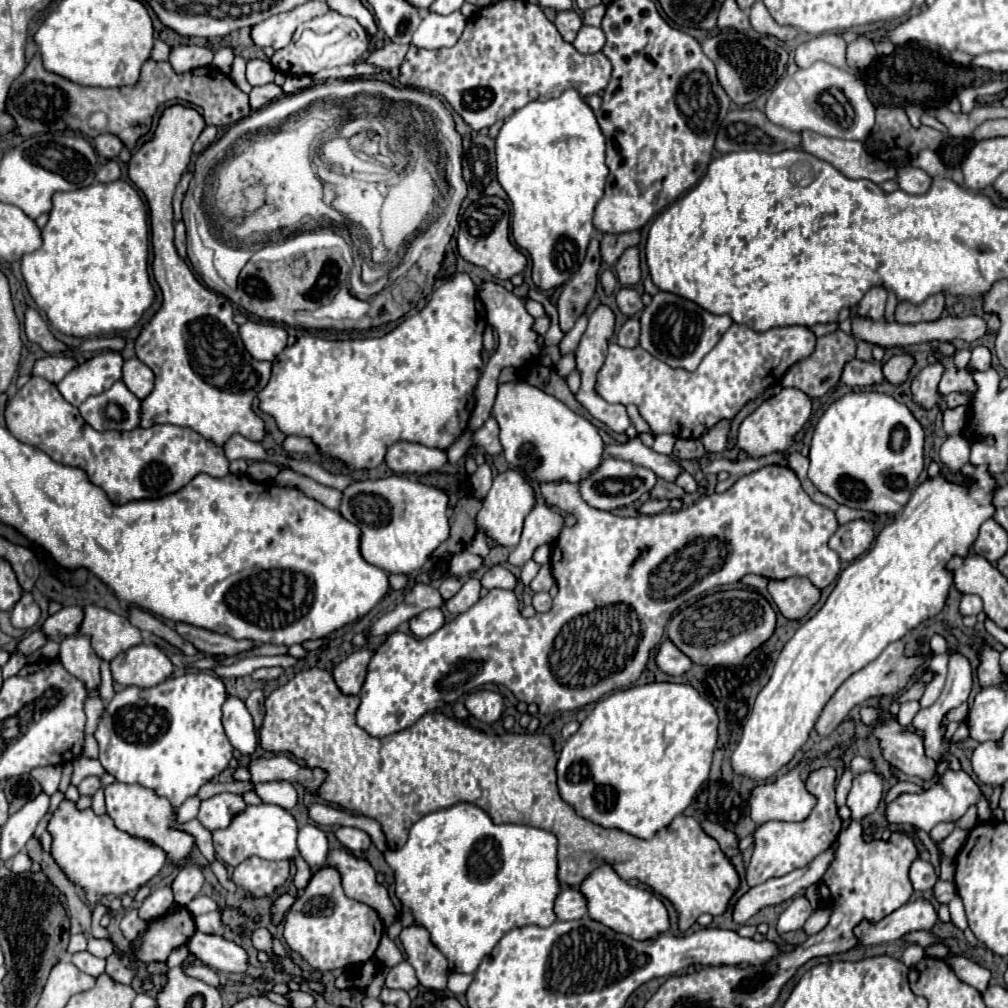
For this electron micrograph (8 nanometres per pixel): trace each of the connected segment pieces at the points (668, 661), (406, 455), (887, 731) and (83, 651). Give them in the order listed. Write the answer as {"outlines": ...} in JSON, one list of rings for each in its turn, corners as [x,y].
{"outlines":[[[[666,641],[656,655],[656,665],[668,675],[684,675],[690,671],[692,661],[672,641]]],[[[396,441],[388,447],[384,461],[394,473],[432,473],[438,471],[448,459],[446,451],[442,449],[424,447],[410,441]]],[[[878,705],[878,707],[860,707],[860,721],[872,729],[872,735],[880,743],[882,757],[890,765],[894,765],[896,769],[900,769],[902,773],[906,773],[910,777],[930,779],[934,775],[936,765],[930,765],[930,761],[926,761],[926,755],[924,755],[924,749],[922,749],[922,739],[914,731],[908,731],[908,727],[900,725],[896,715],[892,715],[886,707],[882,707],[882,705]]],[[[72,635],[60,643],[60,661],[64,669],[94,689],[100,685],[100,657],[90,645],[90,637]]]]}

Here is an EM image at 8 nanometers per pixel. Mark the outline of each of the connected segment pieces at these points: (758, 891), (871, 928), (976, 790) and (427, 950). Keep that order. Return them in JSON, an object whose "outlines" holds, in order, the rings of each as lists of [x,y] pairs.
{"outlines":[[[[830,847],[824,853],[820,853],[814,861],[810,861],[810,865],[796,869],[784,877],[778,879],[770,879],[762,885],[752,887],[734,907],[734,921],[736,923],[746,923],[756,911],[760,911],[766,905],[776,905],[782,903],[786,899],[792,899],[796,893],[800,893],[800,887],[808,887],[814,883],[820,883],[826,869],[830,867],[830,863],[834,861],[836,849]]],[[[916,899],[914,903],[906,903],[878,923],[862,921],[862,925],[854,929],[854,933],[860,939],[860,945],[878,945],[902,939],[912,931],[930,931],[936,923],[936,909],[926,899]]],[[[944,771],[942,779],[932,785],[930,789],[926,789],[924,793],[918,793],[918,795],[900,795],[898,799],[894,799],[888,809],[886,809],[886,817],[888,817],[888,823],[910,823],[922,831],[930,831],[934,825],[942,823],[942,821],[956,821],[960,819],[970,805],[976,805],[980,809],[980,819],[986,821],[992,817],[990,813],[990,805],[986,801],[986,797],[982,795],[978,783],[964,771]]],[[[414,925],[406,927],[400,933],[400,941],[406,953],[406,961],[414,967],[420,985],[428,987],[430,991],[444,993],[448,979],[448,963],[446,957],[442,957],[442,953],[430,941],[426,929],[418,929]]]]}

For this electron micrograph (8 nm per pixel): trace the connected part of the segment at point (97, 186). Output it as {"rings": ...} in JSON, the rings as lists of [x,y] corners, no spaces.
{"rings":[[[120,179],[112,181],[110,185],[102,185],[102,183],[96,181],[86,189],[76,189],[76,191],[68,191],[68,193],[56,193],[52,203],[54,203],[54,207],[50,211],[50,221],[42,229],[42,247],[32,255],[22,257],[22,275],[24,275],[28,291],[30,291],[32,299],[36,301],[39,310],[46,313],[46,317],[48,317],[48,321],[50,321],[50,325],[54,329],[58,329],[60,333],[72,335],[72,337],[98,337],[98,335],[112,333],[112,331],[128,331],[134,325],[138,325],[144,311],[150,309],[152,303],[156,301],[156,293],[152,289],[150,275],[148,275],[148,213],[146,213],[146,205],[140,199],[138,191],[132,185],[128,185],[126,181],[120,181]]]}

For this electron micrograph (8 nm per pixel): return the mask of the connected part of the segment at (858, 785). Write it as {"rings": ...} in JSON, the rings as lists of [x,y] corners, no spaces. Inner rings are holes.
{"rings":[[[862,773],[854,777],[854,785],[848,793],[848,809],[852,821],[862,821],[876,811],[884,797],[882,777],[878,773]]]}

